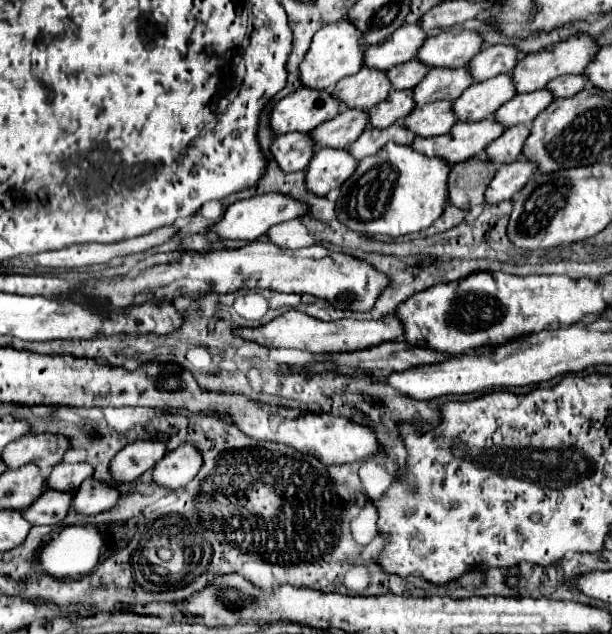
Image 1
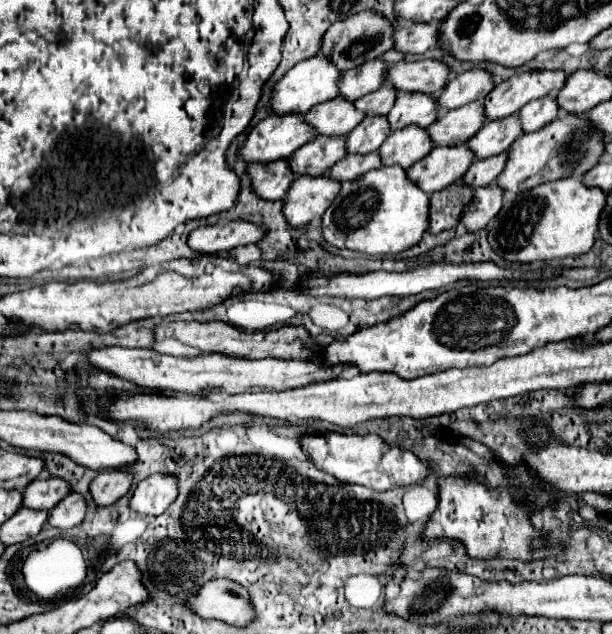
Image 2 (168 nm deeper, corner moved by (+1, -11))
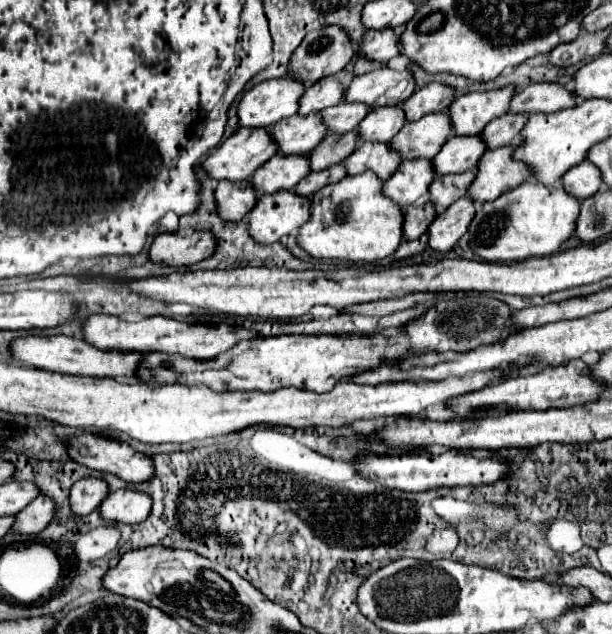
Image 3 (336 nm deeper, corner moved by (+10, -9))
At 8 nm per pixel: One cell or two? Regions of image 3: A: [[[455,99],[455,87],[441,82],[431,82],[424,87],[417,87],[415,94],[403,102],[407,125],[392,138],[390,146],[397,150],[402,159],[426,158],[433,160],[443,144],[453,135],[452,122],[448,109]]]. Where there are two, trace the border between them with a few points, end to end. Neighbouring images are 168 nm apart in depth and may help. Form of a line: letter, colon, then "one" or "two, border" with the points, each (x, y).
A: two, border (446, 111), (428, 113), (415, 120), (407, 121)

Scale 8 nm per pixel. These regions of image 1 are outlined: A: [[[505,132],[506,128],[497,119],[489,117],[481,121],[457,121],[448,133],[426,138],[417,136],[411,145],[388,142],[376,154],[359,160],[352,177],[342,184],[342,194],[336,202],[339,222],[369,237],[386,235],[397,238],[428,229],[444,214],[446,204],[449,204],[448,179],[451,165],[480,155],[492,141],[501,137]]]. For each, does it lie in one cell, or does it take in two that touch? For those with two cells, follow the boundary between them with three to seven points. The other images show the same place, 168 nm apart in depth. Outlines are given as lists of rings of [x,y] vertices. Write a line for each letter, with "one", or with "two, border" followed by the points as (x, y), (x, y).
A: two, border (410, 145), (427, 156), (438, 156), (450, 165)

